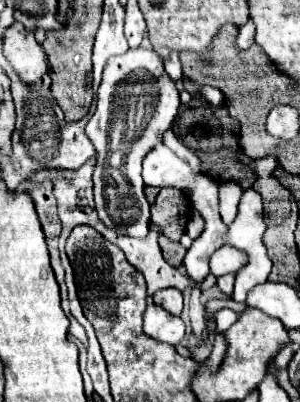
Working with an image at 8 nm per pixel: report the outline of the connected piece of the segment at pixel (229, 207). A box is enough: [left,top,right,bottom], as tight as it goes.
[220,182,242,224]

